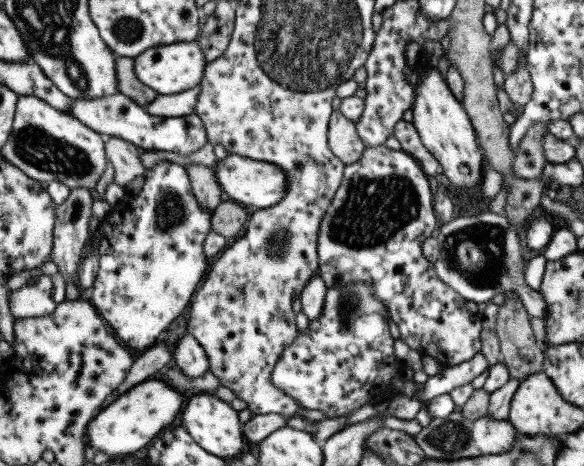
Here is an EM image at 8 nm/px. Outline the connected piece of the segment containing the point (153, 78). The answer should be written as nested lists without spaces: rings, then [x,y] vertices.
[[[197,41],[177,42],[146,49],[134,58],[138,80],[159,95],[178,94],[194,88],[204,78],[207,60]]]

